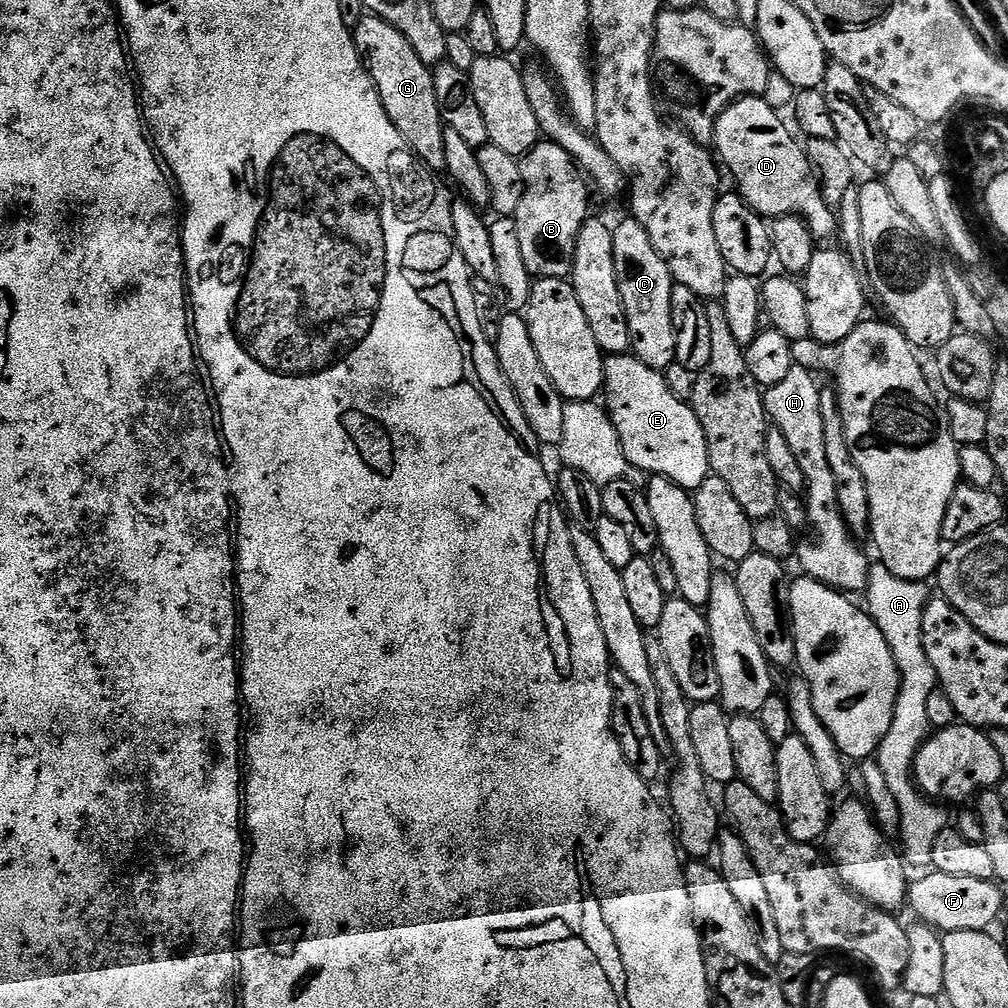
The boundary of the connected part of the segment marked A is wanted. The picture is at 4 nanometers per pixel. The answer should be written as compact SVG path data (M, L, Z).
M877 563L868 570L866 611L878 626L878 630L882 630L882 638L886 638L900 671L900 693L896 699L894 718L878 749L878 761L890 793L898 804L898 844L902 849L903 859L911 867L913 864L916 868L925 867L924 869L931 865L934 842L938 842L938 834L945 832L950 824L950 820L944 817L944 812L940 809L943 807L929 800L917 788L914 775L916 755L930 736L930 718L926 715L926 706L930 702L930 694L938 691L936 671L934 666L930 666L930 658L926 658L926 650L922 646L922 614L930 599L928 587L927 583L919 580L903 580L890 574L890 570L882 563Z

